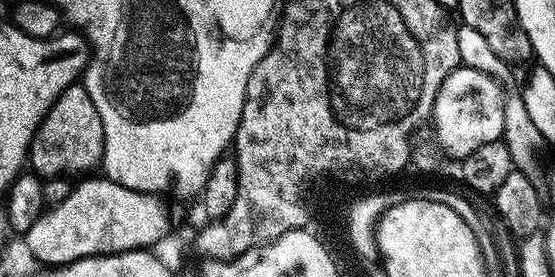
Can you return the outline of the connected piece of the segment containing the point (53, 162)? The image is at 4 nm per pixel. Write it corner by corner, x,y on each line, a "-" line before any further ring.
72,84
64,92
60,92
30,142
29,169
46,180
58,178
61,174
86,176
97,171
101,167
102,153
106,147
102,119
96,112
94,101
85,85

